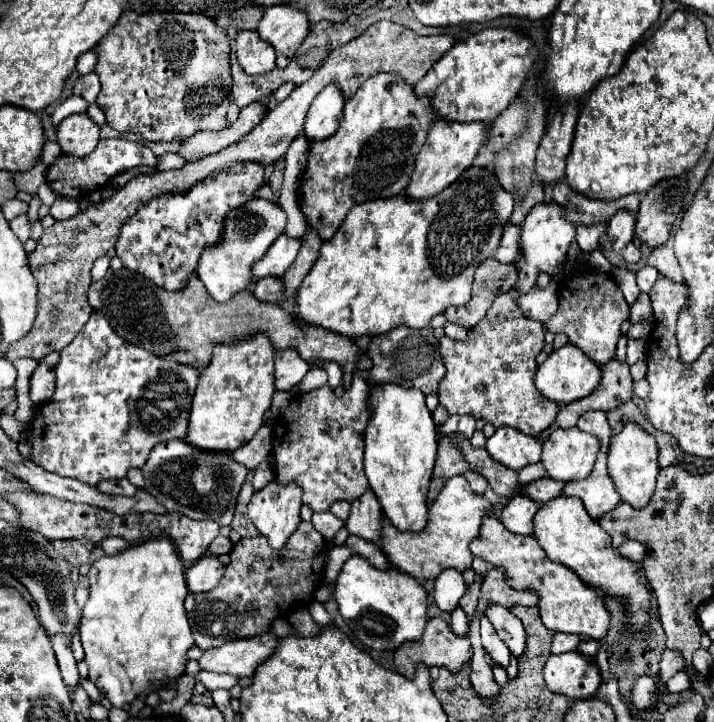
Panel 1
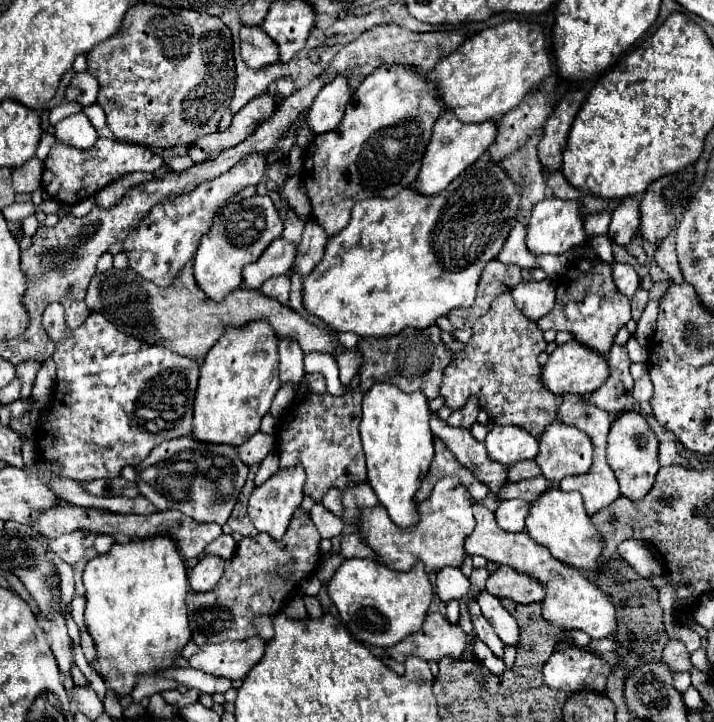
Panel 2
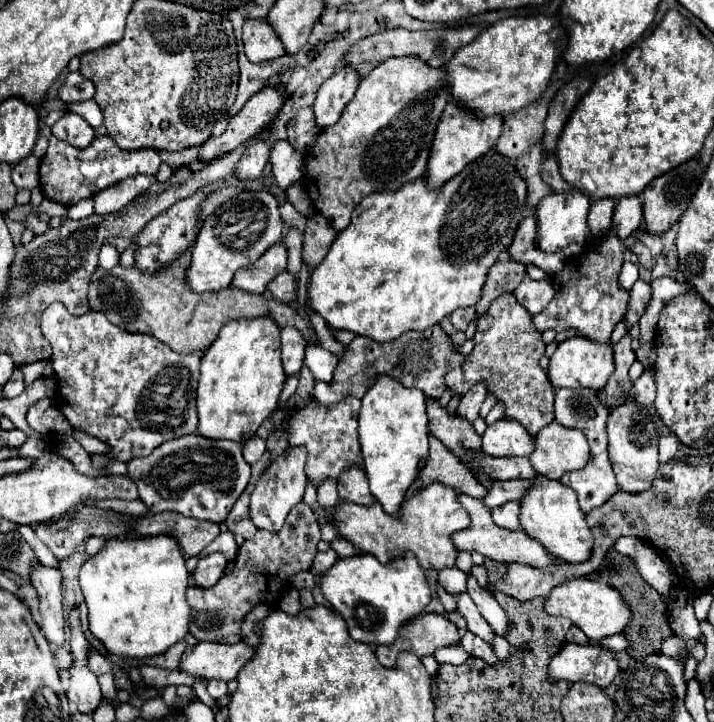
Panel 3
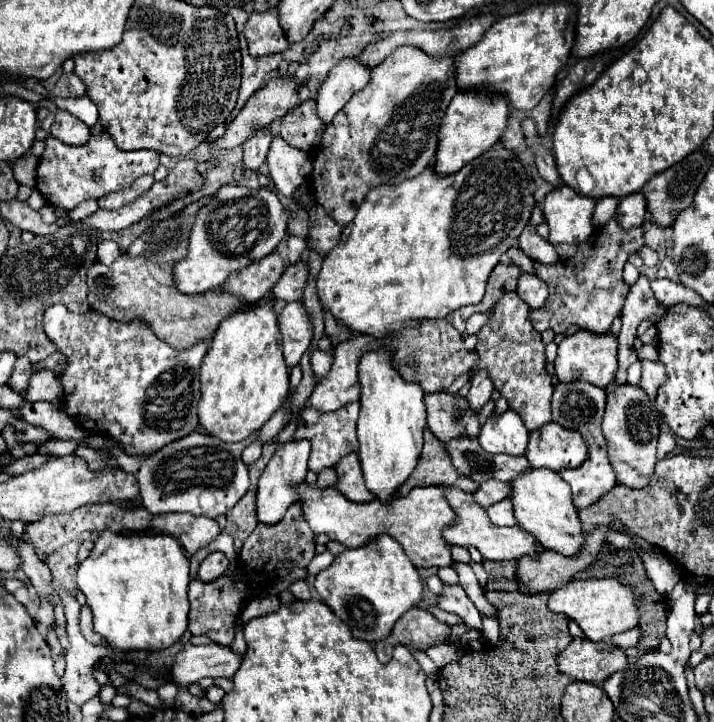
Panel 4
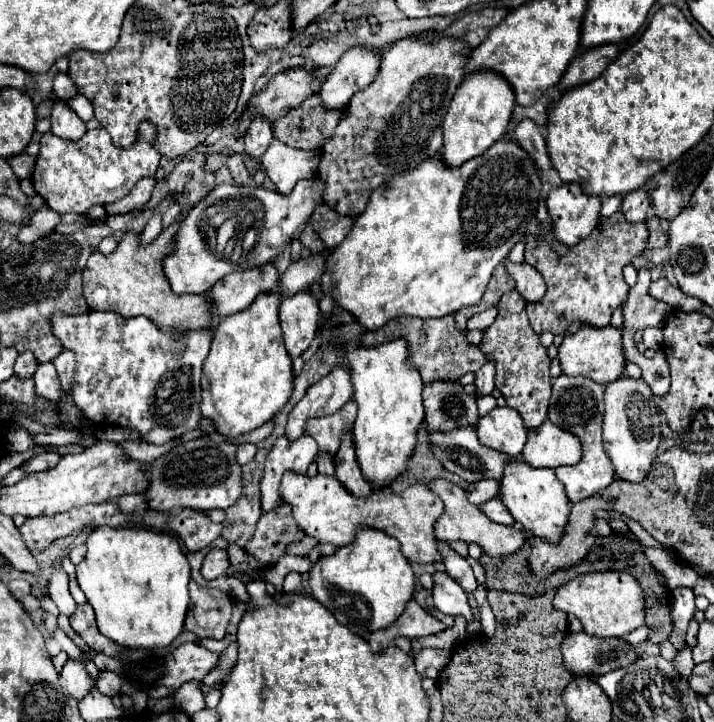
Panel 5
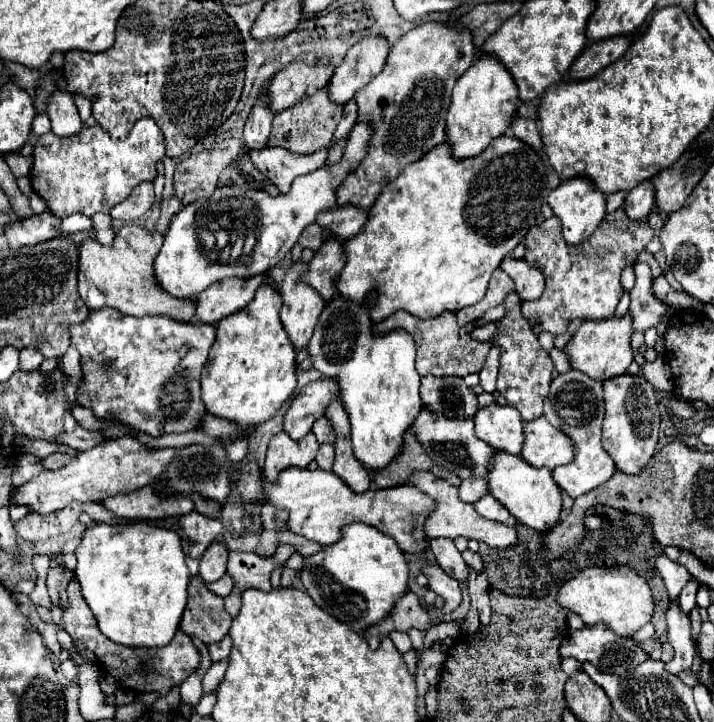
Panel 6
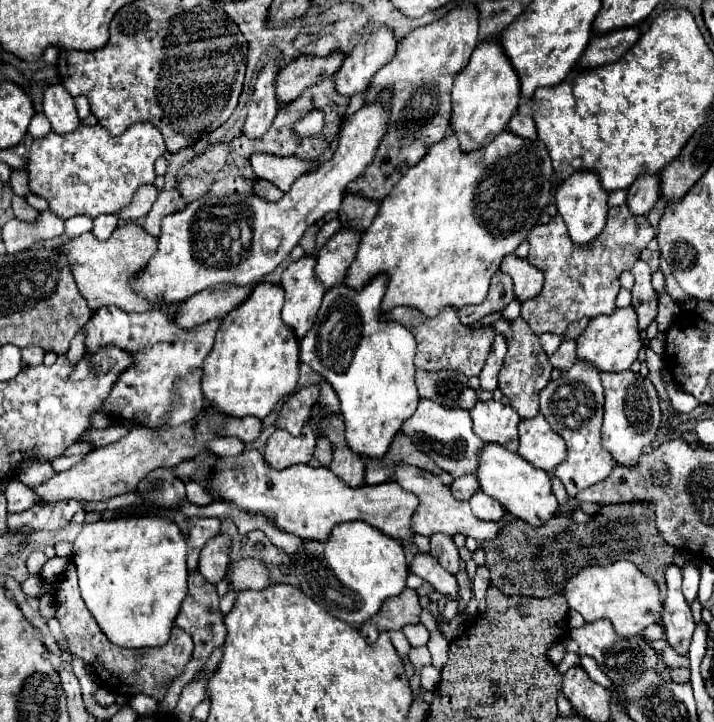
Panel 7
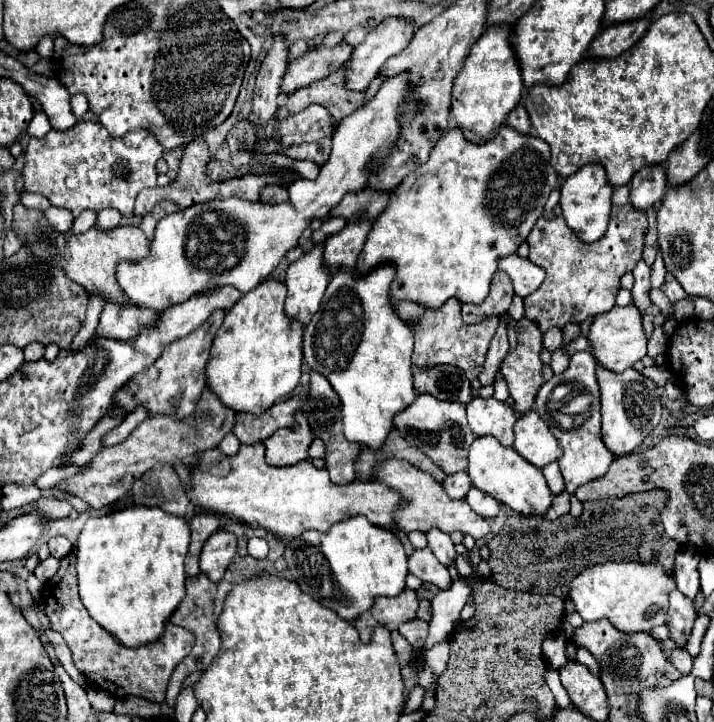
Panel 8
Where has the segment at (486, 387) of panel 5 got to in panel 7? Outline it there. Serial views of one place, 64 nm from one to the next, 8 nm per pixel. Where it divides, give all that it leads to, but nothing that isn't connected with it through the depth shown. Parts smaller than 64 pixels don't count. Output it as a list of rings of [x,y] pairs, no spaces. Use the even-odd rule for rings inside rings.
[[[496,334],[494,344],[492,344],[492,350],[488,354],[488,360],[486,360],[486,364],[484,364],[484,368],[482,368],[480,376],[478,376],[484,390],[490,390],[492,392],[498,386],[498,372],[500,372],[502,360],[506,356],[506,348],[508,348],[508,344],[506,344],[504,334]]]

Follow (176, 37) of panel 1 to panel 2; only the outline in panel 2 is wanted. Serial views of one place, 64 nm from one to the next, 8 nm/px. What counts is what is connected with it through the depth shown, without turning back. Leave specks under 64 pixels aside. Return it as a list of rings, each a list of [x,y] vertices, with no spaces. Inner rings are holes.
[[[144,2],[130,6],[122,30],[86,54],[86,72],[100,84],[98,104],[104,108],[106,124],[116,140],[172,148],[190,146],[196,138],[214,132],[232,102],[236,68],[234,62],[228,62],[228,82],[208,82],[212,46],[232,50],[232,32],[218,16]],[[212,38],[220,38],[220,42],[212,42]]]

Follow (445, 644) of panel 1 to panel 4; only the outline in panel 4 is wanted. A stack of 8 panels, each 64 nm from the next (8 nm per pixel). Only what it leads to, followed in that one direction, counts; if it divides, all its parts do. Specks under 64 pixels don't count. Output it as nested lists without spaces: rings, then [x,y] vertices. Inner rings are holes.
[[[414,606],[396,622],[392,628],[392,634],[384,638],[384,642],[376,642],[374,650],[380,662],[388,662],[392,658],[392,648],[396,644],[406,644],[416,650],[426,650],[434,642],[444,640],[450,632],[450,626],[444,622],[438,622],[430,612]]]

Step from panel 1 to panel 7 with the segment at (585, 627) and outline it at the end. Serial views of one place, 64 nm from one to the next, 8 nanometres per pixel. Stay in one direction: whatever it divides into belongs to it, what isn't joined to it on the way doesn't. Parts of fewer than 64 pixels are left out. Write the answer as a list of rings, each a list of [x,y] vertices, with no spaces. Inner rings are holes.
[[[396,466],[396,474],[392,474],[392,480],[402,486],[404,490],[416,494],[416,498],[420,500],[418,508],[416,508],[416,514],[412,514],[412,530],[418,532],[418,534],[424,534],[424,536],[432,536],[436,532],[440,534],[448,534],[448,536],[454,536],[454,534],[464,534],[464,536],[472,536],[474,540],[478,542],[484,542],[484,540],[492,540],[498,536],[498,526],[496,522],[484,522],[480,518],[476,518],[468,506],[468,502],[462,502],[462,500],[456,500],[452,494],[450,494],[450,488],[444,486],[440,482],[438,476],[426,472],[426,470],[420,470],[416,466]],[[632,562],[582,568],[576,576],[568,580],[564,587],[564,596],[568,600],[568,606],[580,612],[586,622],[608,618],[614,630],[624,638],[636,636],[646,626],[656,624],[664,612],[658,582],[652,576],[640,572]]]

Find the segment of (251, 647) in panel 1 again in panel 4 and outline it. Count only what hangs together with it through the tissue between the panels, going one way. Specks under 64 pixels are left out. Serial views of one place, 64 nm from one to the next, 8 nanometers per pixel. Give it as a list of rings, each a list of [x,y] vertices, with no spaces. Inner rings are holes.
[[[184,644],[168,672],[176,686],[190,686],[200,678],[232,678],[240,666],[242,656],[234,654],[228,646],[194,646]]]

